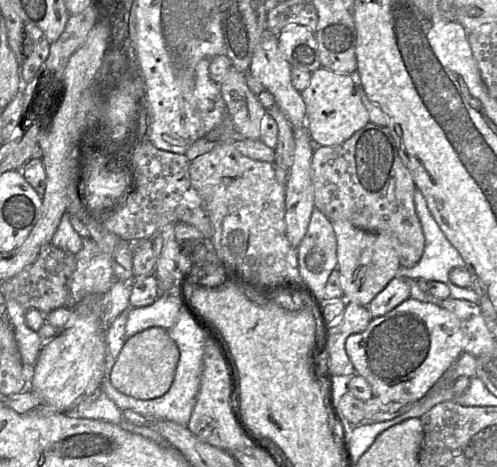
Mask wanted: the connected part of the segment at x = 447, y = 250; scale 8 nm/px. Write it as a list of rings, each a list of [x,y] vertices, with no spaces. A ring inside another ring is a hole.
[[[417,187],[414,204],[425,239],[424,251],[415,265],[400,266],[398,275],[415,280],[451,282],[449,271],[456,266],[466,267],[465,261],[440,229],[428,209],[424,195]]]

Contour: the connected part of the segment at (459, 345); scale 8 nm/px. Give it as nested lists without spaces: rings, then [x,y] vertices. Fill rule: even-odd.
[[[409,297],[387,314],[372,318],[364,331],[348,336],[345,349],[355,373],[367,380],[374,397],[383,401],[415,403],[430,391],[463,352],[463,330],[460,320],[446,308]]]

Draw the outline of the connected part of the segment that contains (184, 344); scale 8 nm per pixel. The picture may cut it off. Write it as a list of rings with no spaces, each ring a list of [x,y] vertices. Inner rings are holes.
[[[182,305],[175,325],[168,330],[170,337],[175,341],[180,358],[176,369],[174,381],[166,394],[152,400],[141,400],[117,391],[110,383],[108,376],[103,380],[100,390],[121,410],[132,410],[141,414],[147,420],[171,421],[187,426],[192,415],[200,388],[201,373],[203,369],[203,356],[206,337],[198,322],[186,311]]]

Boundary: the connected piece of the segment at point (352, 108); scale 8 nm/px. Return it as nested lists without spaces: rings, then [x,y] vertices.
[[[321,66],[311,74],[310,83],[301,96],[306,107],[309,134],[321,146],[340,145],[370,122],[354,75],[337,73]]]

